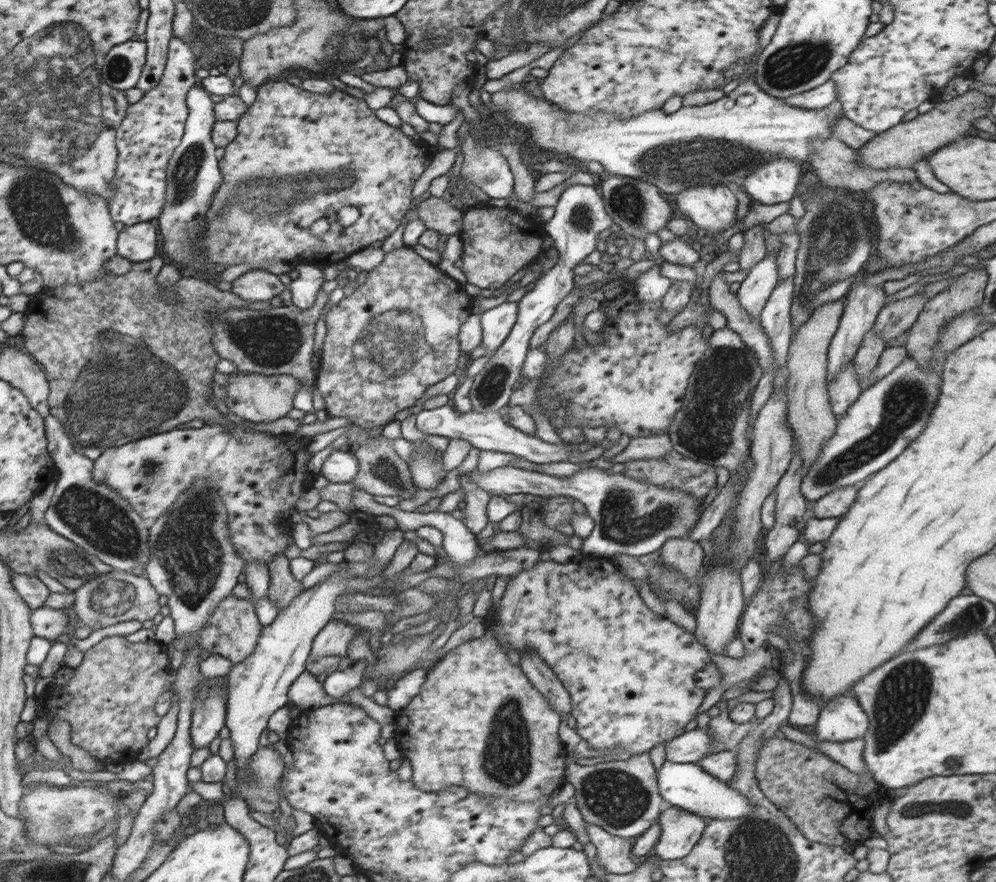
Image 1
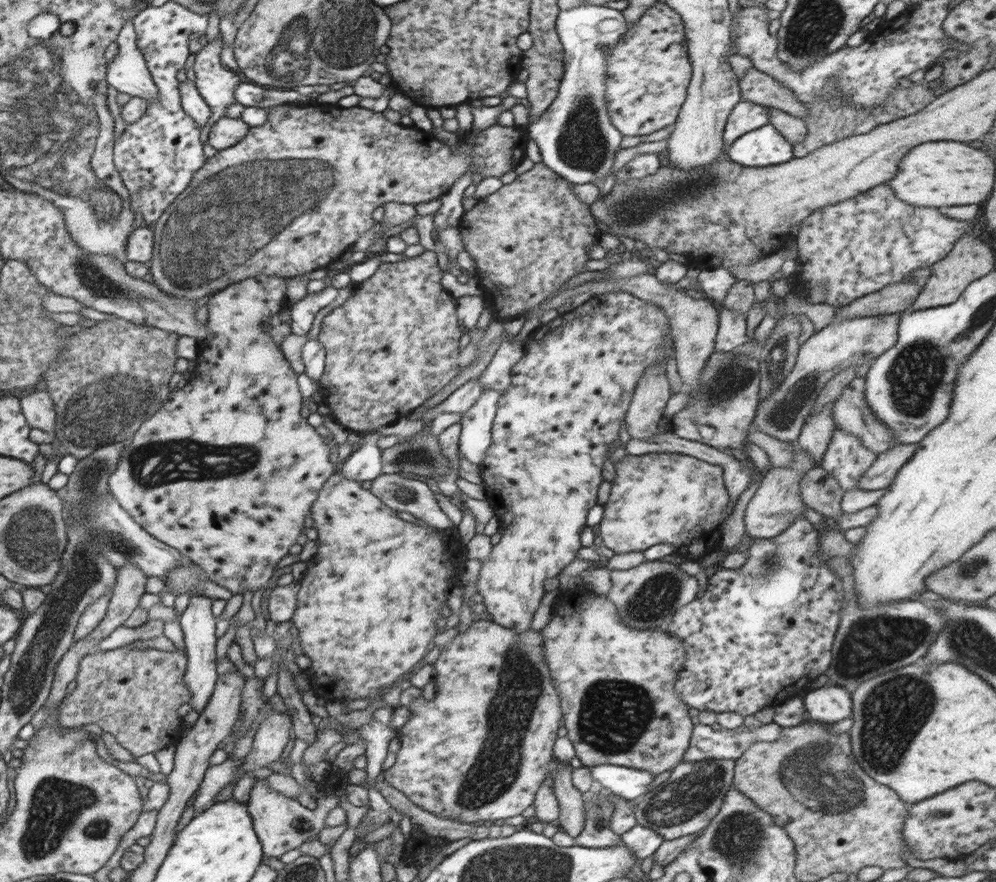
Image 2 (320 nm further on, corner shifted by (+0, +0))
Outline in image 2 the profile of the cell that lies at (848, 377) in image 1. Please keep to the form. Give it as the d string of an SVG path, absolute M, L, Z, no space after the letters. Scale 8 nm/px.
M836 427L820 467L838 481L842 490L855 490L859 478L872 467L876 458L857 436Z

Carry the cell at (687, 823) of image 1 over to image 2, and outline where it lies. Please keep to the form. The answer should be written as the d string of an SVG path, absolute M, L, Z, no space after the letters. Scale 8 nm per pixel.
M705 758L693 764L678 763L668 780L650 789L637 801L637 824L655 830L664 841L701 832L721 810L724 796L733 782L734 767L735 760L715 758Z

